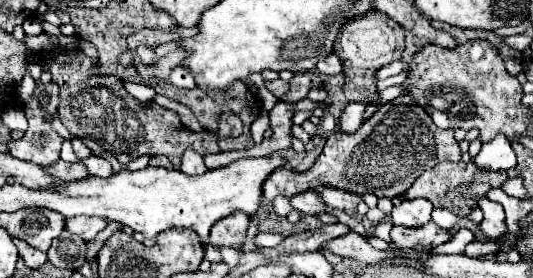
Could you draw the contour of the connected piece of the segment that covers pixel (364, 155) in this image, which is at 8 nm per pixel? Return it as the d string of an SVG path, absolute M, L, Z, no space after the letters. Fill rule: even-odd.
M400 94L392 102L380 104L374 116L368 118L356 132L352 134L332 132L330 138L326 140L322 154L318 156L316 164L308 172L294 172L288 168L278 168L278 172L272 172L262 184L262 194L266 200L274 200L276 196L290 198L298 192L324 184L324 186L344 188L358 194L372 192L376 196L394 198L406 192L424 170L430 170L444 160L452 160L452 162L460 160L460 146L454 138L454 130L438 128L426 110L414 104L408 94ZM398 106L410 108L410 114L416 120L420 120L420 126L414 130L404 130L400 124L396 124Z

